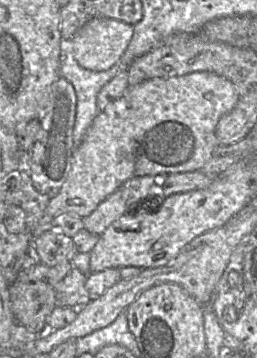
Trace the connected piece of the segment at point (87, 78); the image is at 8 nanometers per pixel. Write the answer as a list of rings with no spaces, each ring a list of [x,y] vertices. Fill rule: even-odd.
[[[61,40],[60,55],[60,76],[68,80],[74,87],[77,96],[76,118],[74,125],[74,143],[78,146],[87,130],[91,126],[94,118],[98,113],[97,96],[102,87],[108,83],[120,70],[123,69],[121,63],[118,63],[106,71],[94,72],[82,68],[73,56],[72,40]]]

